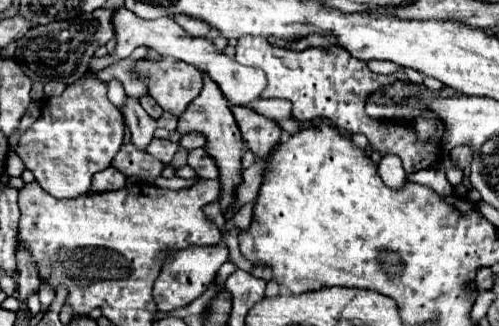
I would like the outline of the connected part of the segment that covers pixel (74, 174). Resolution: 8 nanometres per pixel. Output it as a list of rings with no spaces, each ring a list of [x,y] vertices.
[[[85,75],[69,85],[61,97],[43,101],[41,117],[21,135],[17,153],[47,193],[71,199],[89,193],[93,173],[111,165],[121,141],[123,119],[121,111],[107,99],[107,83],[95,75]]]

